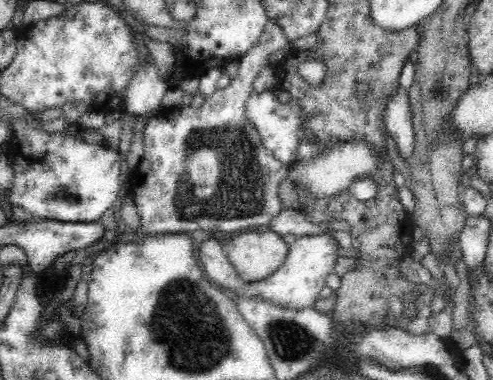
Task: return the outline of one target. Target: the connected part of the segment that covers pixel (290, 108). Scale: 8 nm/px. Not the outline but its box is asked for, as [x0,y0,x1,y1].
[246,91,304,167]

